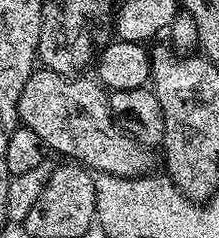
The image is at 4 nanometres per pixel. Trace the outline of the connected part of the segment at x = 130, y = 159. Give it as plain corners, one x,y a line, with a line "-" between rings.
46,67
36,68
29,83
25,83
25,91
21,91
19,100
19,120
22,128
41,135
44,146
55,153
64,153
64,158
78,163
96,174
108,173
118,177
145,177
160,168
161,161
154,148
137,143
124,129
119,128
119,122
111,113
109,93
98,80
86,81
86,76
55,73

